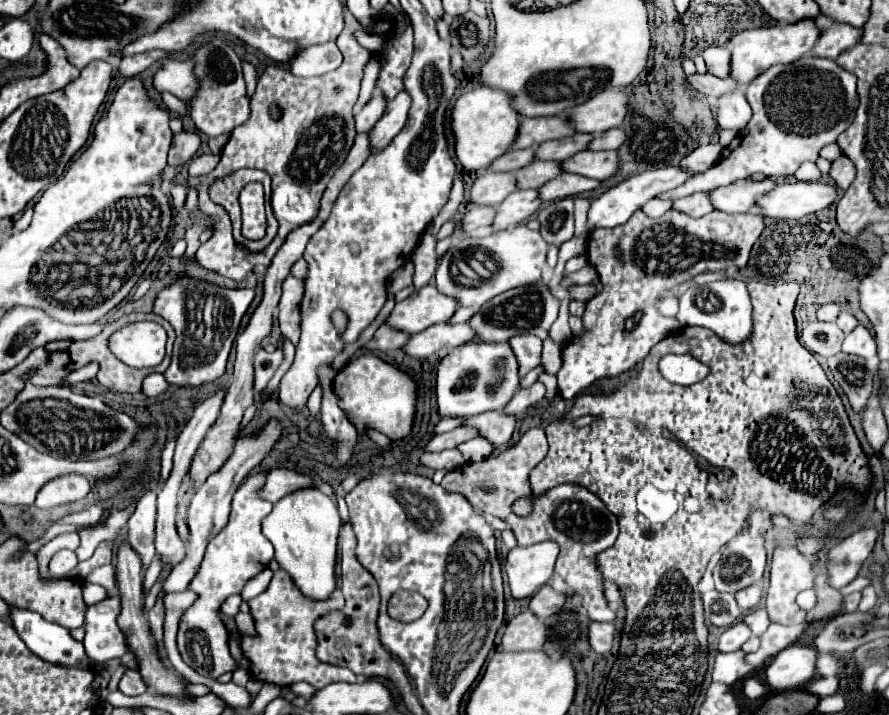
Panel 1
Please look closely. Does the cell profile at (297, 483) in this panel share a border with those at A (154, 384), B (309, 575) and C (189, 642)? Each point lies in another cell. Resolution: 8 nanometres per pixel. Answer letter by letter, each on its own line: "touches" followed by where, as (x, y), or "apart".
A: apart
B: touches (293, 492)
C: touches (262, 487)

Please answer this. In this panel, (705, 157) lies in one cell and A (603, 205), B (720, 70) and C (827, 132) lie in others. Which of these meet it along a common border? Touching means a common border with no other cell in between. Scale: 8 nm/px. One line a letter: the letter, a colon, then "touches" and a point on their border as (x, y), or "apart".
A: touches (683, 171)
B: apart
C: touches (710, 167)

